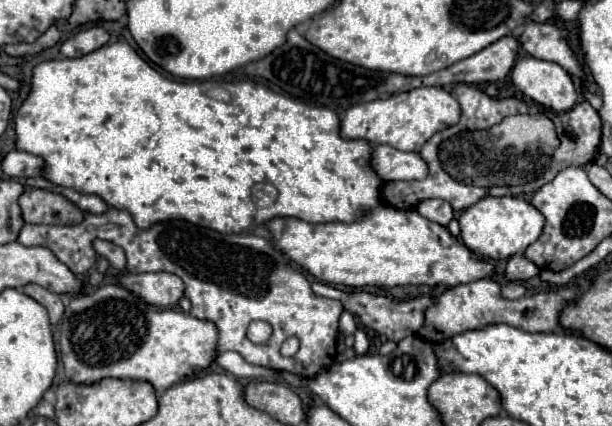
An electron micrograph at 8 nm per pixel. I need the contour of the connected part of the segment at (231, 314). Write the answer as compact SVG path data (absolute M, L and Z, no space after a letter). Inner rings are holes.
M108 208L104 214L86 214L86 216L84 216L84 220L82 220L80 224L70 224L70 226L52 226L52 224L48 224L48 226L40 226L40 224L24 224L24 226L22 226L22 230L20 230L20 234L18 234L18 242L20 242L20 244L24 244L24 246L44 246L44 248L52 250L52 252L54 252L54 256L56 256L62 264L66 264L66 266L68 266L74 274L86 274L86 272L94 266L94 246L92 246L92 242L94 242L96 238L100 238L100 240L108 240L108 242L112 242L112 244L120 246L120 248L126 252L128 272L170 272L170 274L176 274L176 276L184 282L184 296L192 302L190 316L200 318L200 320L210 320L210 322L214 322L214 324L216 324L216 328L218 328L218 344L216 344L216 350L218 350L218 352L234 350L234 352L238 352L238 354L240 354L240 356L242 356L248 364L258 364L258 366L274 368L274 370L286 370L286 372L294 372L294 374L304 376L304 378L312 378L316 372L320 372L322 368L326 368L326 364L332 364L332 362L334 362L334 358L336 358L338 318L340 318L340 314L342 314L344 306L342 306L338 300L330 300L330 298L316 296L316 294L312 292L312 288L310 288L310 282L304 278L304 274L300 274L296 268L292 268L292 266L288 264L288 260L286 260L280 252L274 252L274 248L270 248L270 242L268 242L266 238L256 236L256 234L220 234L220 232L214 232L214 230L210 230L210 228L194 226L194 224L184 222L184 220L168 220L168 222L158 222L158 224L152 224L150 228L140 230L140 238L138 238L138 228L136 228L136 224L134 224L132 216L130 216L126 210L118 210L118 208ZM254 320L264 320L264 322L268 322L268 324L272 326L272 336L270 336L270 340L268 340L266 344L254 344L254 342L250 342L250 340L246 338L246 328L248 328L248 324L250 324L250 322L254 322ZM290 336L296 336L296 338L300 340L300 350L296 352L296 356L294 356L294 358L284 358L284 356L280 354L280 344L282 344L286 338L290 338Z

